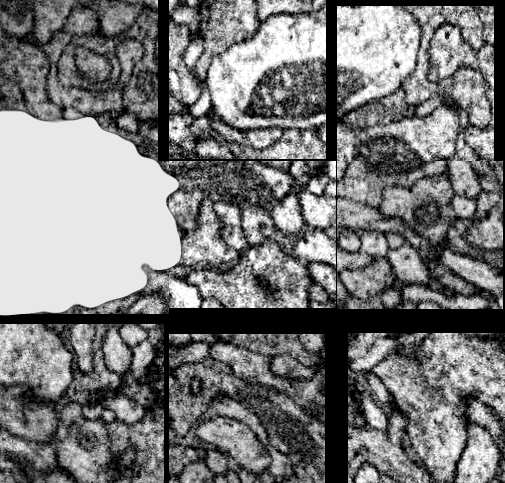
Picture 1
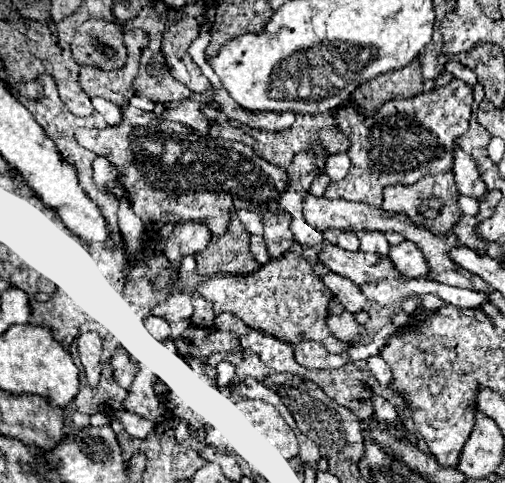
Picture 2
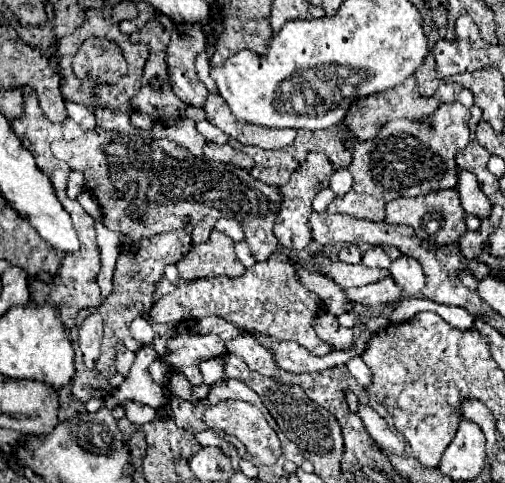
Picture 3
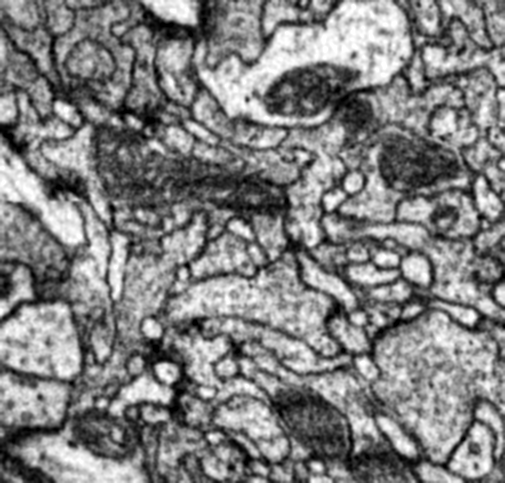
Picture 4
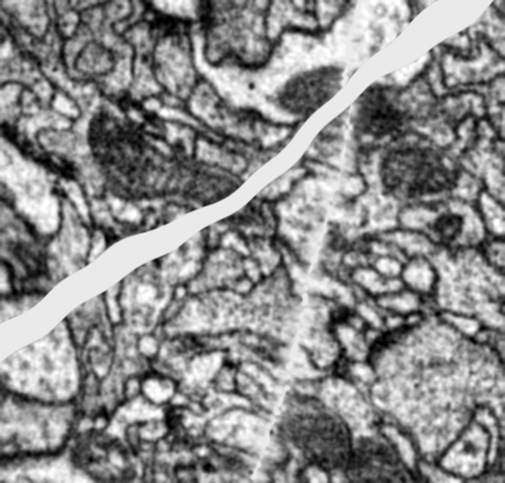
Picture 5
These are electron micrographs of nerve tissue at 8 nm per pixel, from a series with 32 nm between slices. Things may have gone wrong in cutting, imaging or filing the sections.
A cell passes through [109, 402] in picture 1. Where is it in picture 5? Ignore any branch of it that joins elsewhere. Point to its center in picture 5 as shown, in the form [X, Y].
[150, 433]

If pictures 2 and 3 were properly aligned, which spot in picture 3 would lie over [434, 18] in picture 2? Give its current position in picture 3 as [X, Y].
[429, 40]

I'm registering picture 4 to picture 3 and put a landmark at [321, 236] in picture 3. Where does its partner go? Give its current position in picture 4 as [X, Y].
[331, 235]

